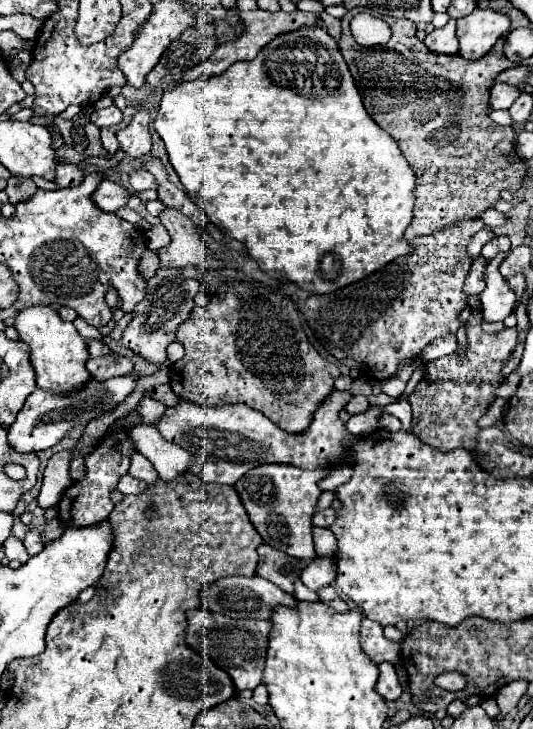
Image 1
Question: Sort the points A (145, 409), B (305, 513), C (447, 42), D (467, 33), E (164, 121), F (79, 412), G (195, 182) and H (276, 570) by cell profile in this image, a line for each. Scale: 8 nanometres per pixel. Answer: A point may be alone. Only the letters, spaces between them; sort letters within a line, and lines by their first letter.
A
B
C
D
E G
F
H

